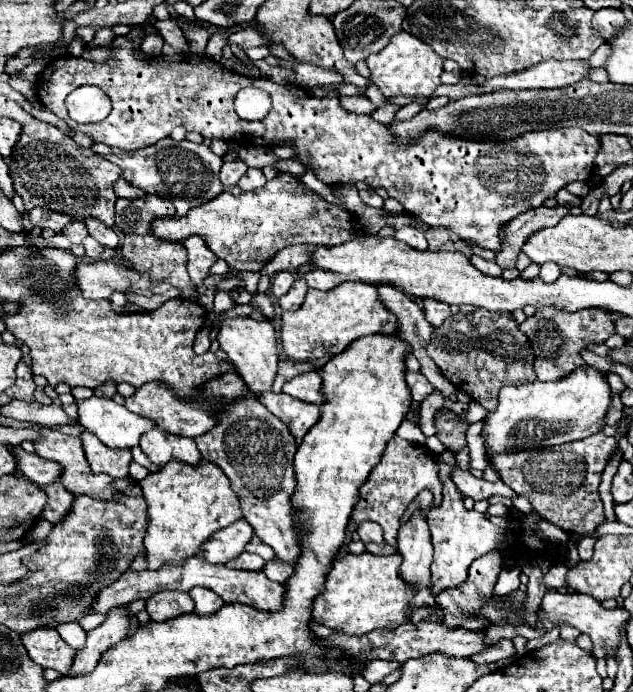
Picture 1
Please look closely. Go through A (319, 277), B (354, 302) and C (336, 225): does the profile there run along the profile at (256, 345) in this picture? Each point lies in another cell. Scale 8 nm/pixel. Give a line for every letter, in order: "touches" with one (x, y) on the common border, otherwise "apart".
A: apart
B: touches (279, 347)
C: apart

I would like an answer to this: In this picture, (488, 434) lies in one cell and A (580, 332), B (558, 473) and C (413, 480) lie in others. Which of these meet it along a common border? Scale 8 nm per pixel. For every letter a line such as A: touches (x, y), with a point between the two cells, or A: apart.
A: touches (562, 378)
B: touches (545, 447)
C: apart

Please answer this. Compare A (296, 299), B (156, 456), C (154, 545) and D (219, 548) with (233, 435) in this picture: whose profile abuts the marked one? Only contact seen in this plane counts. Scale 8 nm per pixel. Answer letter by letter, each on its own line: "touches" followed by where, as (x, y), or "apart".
A: apart
B: touches (197, 448)
C: touches (229, 482)
D: touches (249, 524)

